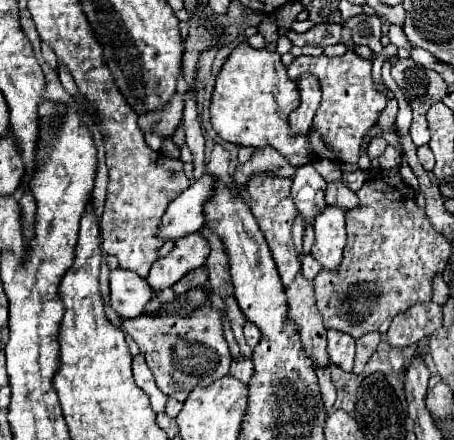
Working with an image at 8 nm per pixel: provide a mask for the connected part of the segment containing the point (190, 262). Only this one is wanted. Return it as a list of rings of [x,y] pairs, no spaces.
[[[200,230],[196,234],[178,238],[174,250],[168,256],[158,258],[154,262],[154,266],[146,276],[146,282],[154,290],[164,290],[174,282],[178,282],[186,272],[204,266],[208,254],[210,254],[210,242],[202,236]]]

